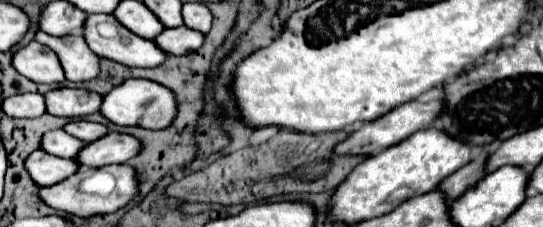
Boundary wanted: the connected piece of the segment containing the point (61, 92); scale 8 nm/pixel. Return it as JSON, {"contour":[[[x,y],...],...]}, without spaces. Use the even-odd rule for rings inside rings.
{"contour":[[[53,89],[45,93],[45,107],[49,115],[55,117],[83,117],[97,113],[101,105],[101,95],[87,89]]]}

